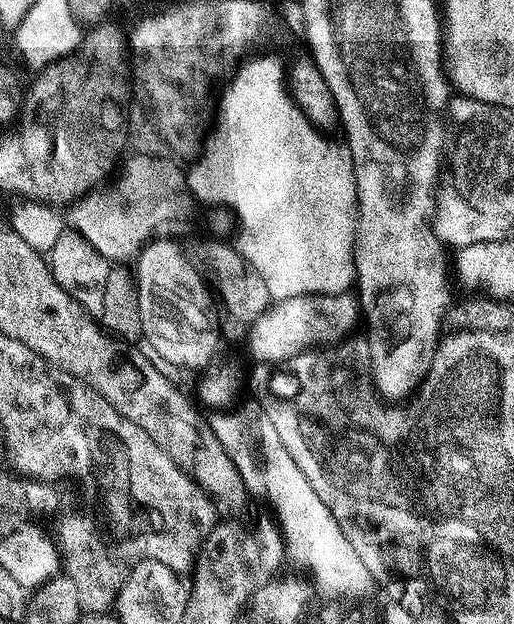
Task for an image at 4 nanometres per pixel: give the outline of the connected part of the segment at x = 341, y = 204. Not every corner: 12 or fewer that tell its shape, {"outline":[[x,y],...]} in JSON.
{"outline":[[274,58],[229,93],[197,199],[271,298],[356,269],[350,151]]}

